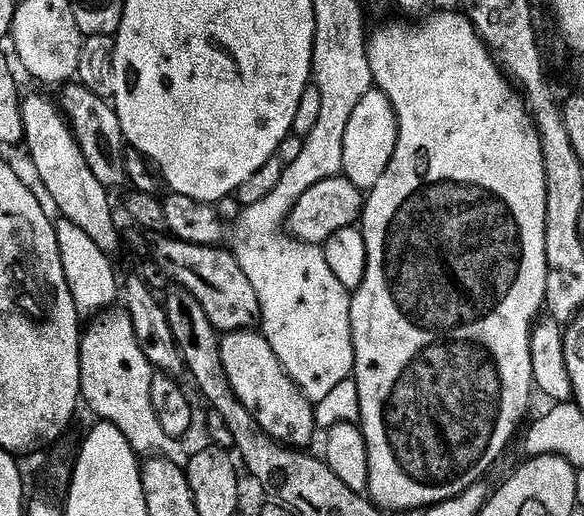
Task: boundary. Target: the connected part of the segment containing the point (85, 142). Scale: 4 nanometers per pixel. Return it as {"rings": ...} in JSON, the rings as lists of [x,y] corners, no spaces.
{"rings":[[[74,81],[61,88],[60,110],[66,116],[71,129],[74,130],[74,140],[80,145],[80,153],[84,153],[84,161],[88,161],[88,169],[92,169],[92,177],[100,181],[100,185],[107,189],[126,187],[126,152],[127,144],[122,138],[122,126],[118,114],[107,100],[96,97]]]}

